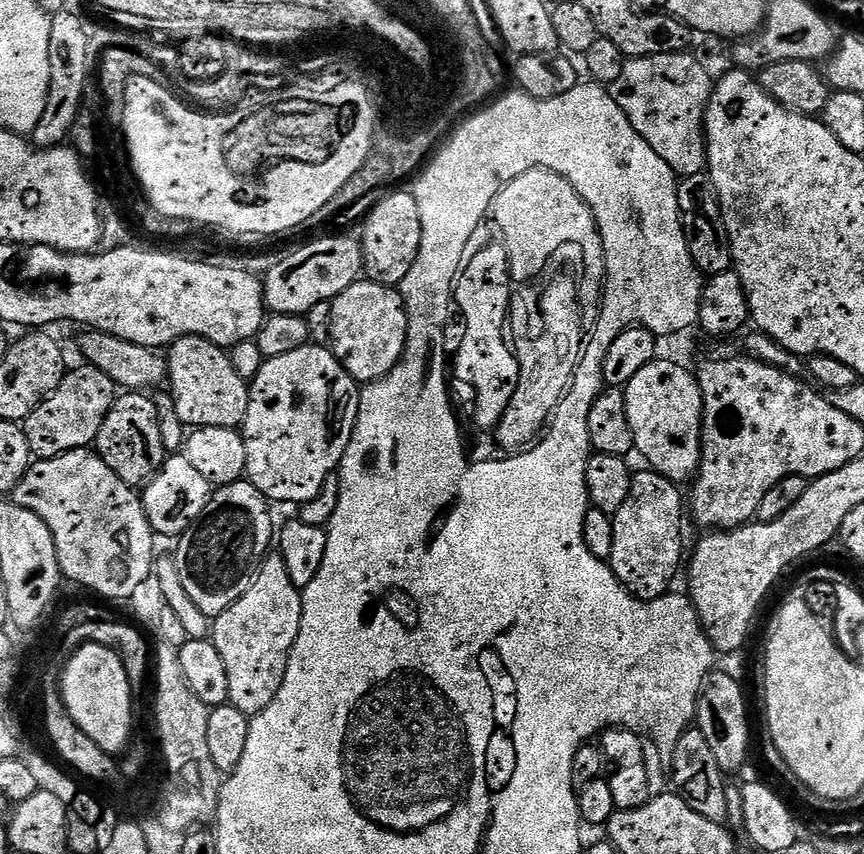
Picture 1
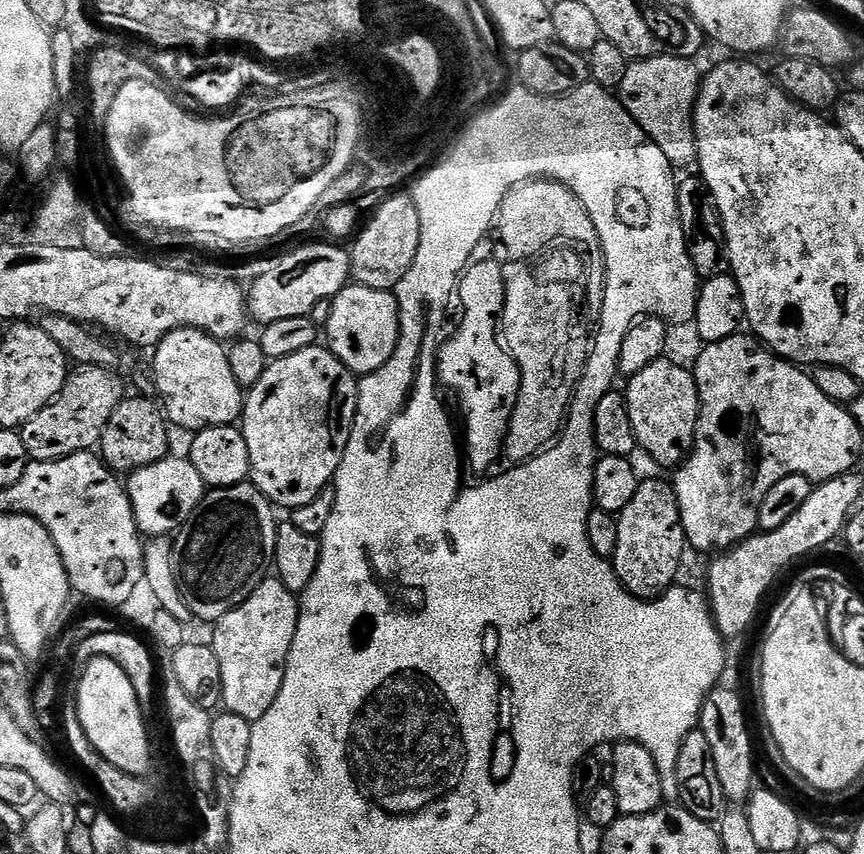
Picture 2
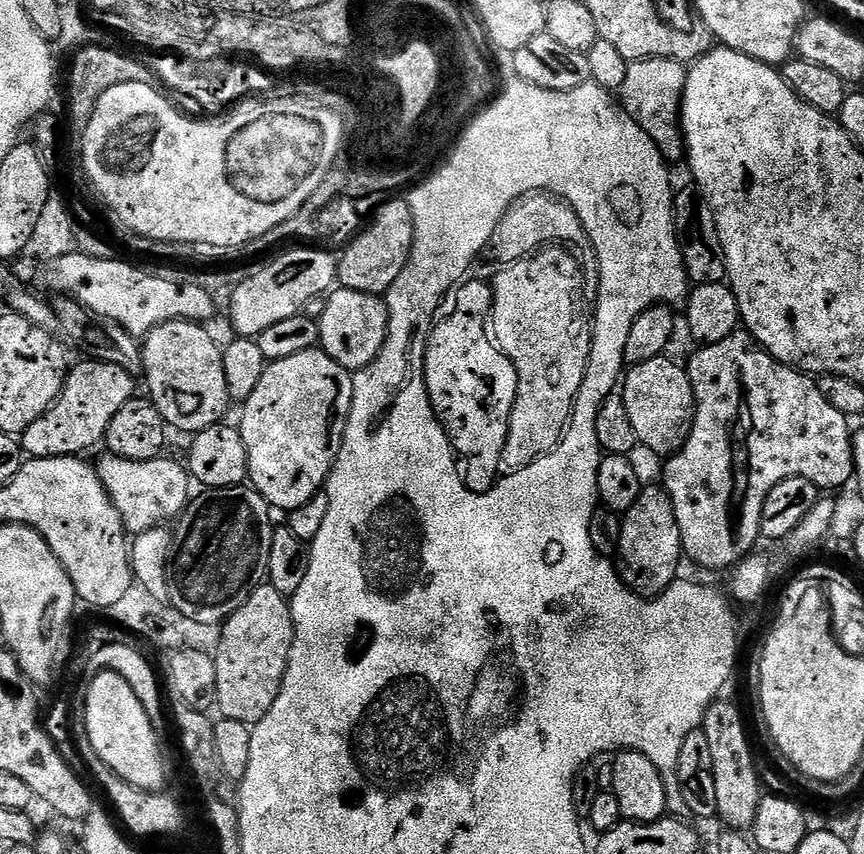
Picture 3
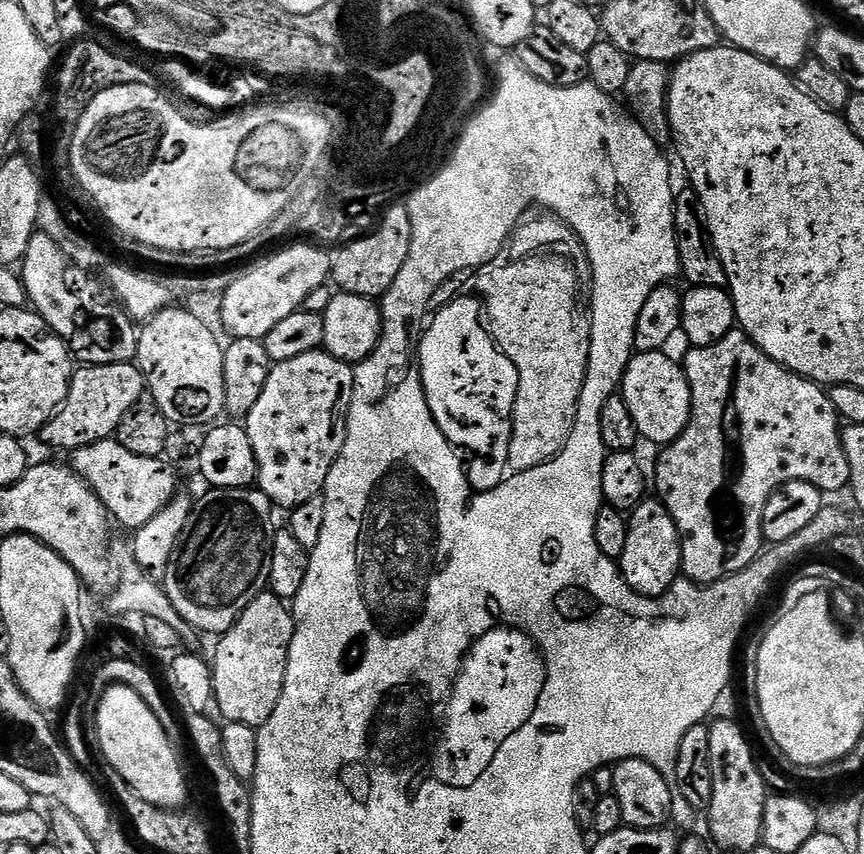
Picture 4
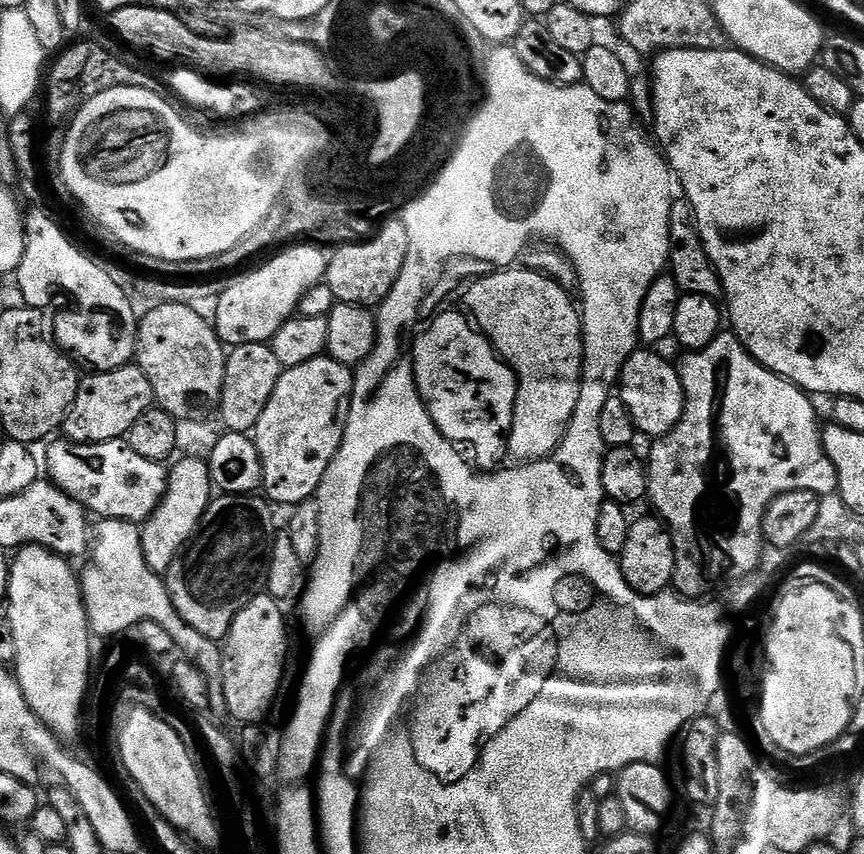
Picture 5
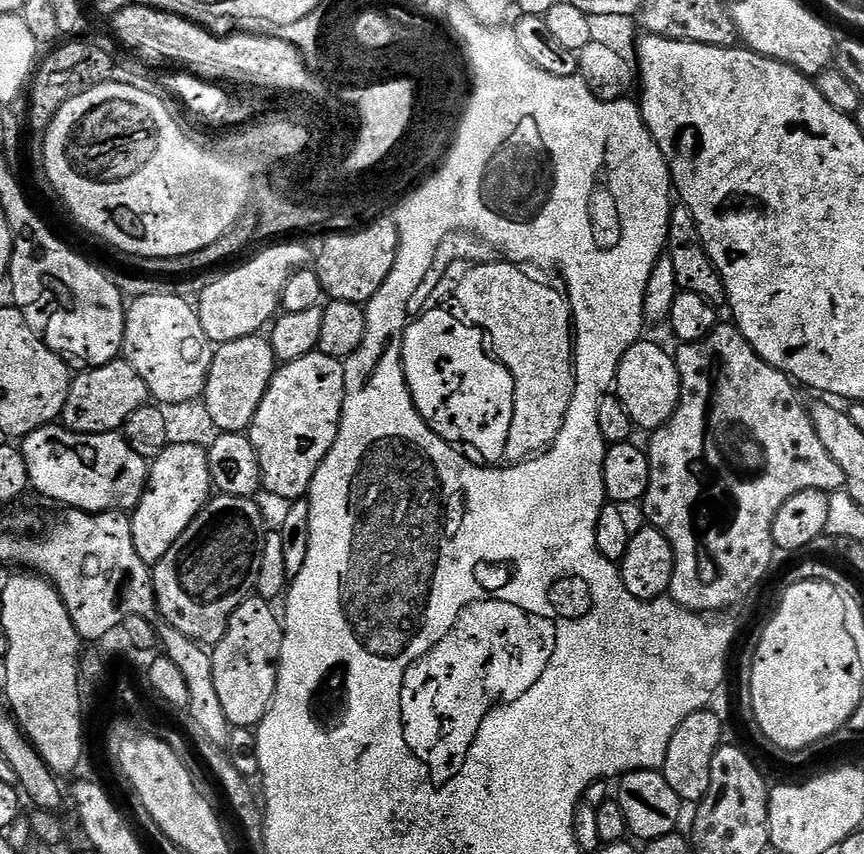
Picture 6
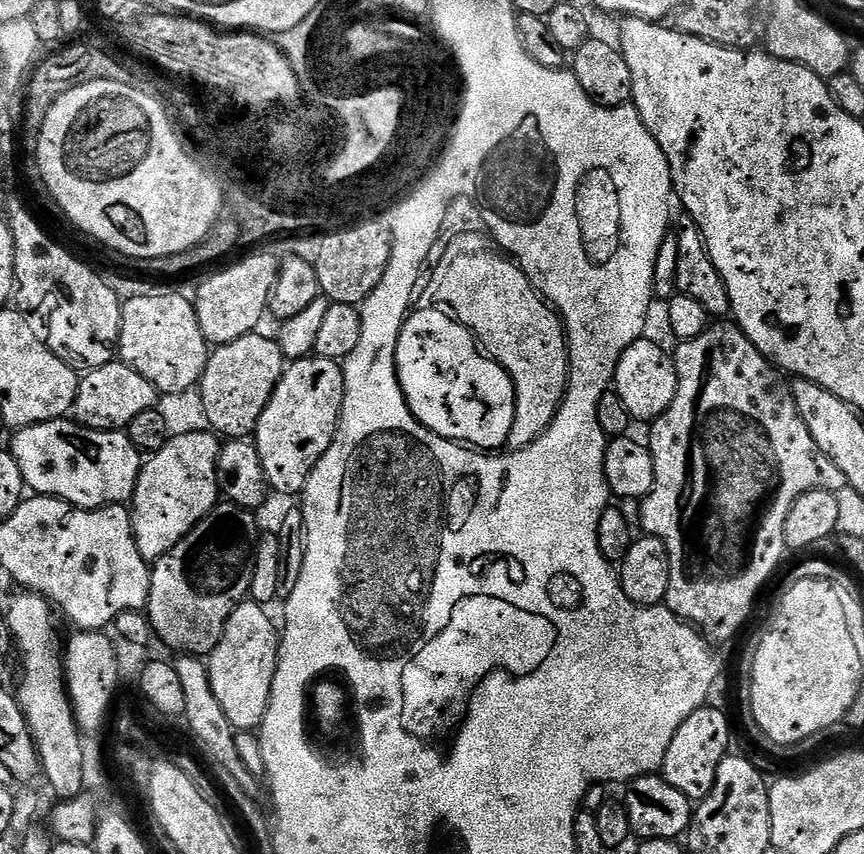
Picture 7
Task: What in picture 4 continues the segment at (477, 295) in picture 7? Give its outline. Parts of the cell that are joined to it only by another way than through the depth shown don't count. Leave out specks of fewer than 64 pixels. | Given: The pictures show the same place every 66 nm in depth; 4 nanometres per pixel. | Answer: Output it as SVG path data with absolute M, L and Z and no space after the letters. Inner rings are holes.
M531 259L528 264L512 260L509 265L508 269L493 267L481 271L479 275L480 288L484 291L482 316L487 330L496 347L506 354L506 358L510 358L510 362L514 362L514 370L518 370L518 394L512 411L512 437L507 467L509 473L515 474L553 460L568 441L568 432L572 428L590 358L592 317L587 307L579 308L574 289L568 288L564 292L564 284L558 273L540 272L539 263L535 259Z

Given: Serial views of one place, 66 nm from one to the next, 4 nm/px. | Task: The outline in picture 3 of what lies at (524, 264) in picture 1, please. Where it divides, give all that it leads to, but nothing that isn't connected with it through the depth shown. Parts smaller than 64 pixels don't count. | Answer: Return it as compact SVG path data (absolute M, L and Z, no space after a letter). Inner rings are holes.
M529 194L520 197L516 203L508 207L508 212L500 220L500 225L496 227L492 234L491 251L496 251L496 256L501 260L501 265L511 266L535 253L540 244L540 240L550 240L546 242L560 242L562 240L581 240L585 239L584 227L578 218L578 214L572 205L564 203L563 200L552 194Z

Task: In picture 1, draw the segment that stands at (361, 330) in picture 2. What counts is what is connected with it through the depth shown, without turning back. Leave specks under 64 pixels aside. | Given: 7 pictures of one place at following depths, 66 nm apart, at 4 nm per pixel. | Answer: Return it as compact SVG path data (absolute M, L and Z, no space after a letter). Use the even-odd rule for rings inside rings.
M361 278L355 284L351 284L342 294L338 294L335 300L331 301L332 306L332 334L330 337L330 347L338 358L340 365L355 378L357 384L373 384L375 380L380 380L402 358L406 350L406 340L408 338L408 315L404 299L400 297L399 291L395 287L386 284L376 284L373 280Z

